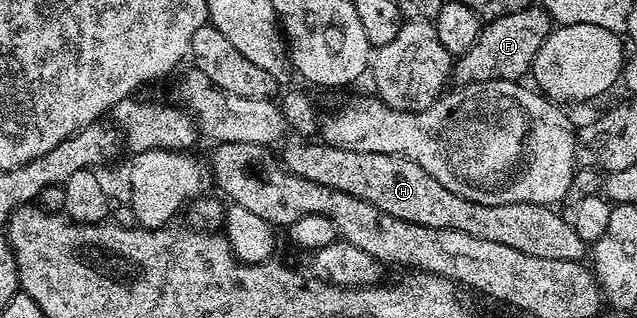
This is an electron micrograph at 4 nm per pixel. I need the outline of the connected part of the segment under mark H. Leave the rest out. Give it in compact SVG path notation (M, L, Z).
M300 142L293 152L288 152L282 156L283 163L288 171L300 176L304 180L310 182L318 182L322 186L328 186L334 190L342 190L346 194L352 194L354 198L362 198L366 202L370 202L374 206L378 206L378 210L386 210L386 214L394 214L394 218L402 218L411 224L418 226L430 226L431 228L449 228L450 230L462 230L462 234L470 234L473 238L485 239L486 242L497 242L504 246L511 246L516 250L522 250L524 254L531 254L538 258L558 258L562 261L583 261L588 254L588 245L582 238L579 238L578 232L574 230L571 221L564 219L556 212L551 205L538 203L507 203L501 206L486 206L485 203L470 202L470 198L462 198L458 194L454 194L454 190L446 190L446 186L442 186L442 182L438 182L438 178L430 178L430 174L426 174L426 170L422 170L422 166L418 166L418 162L410 162L410 158L405 156L395 156L394 154L378 154L377 152L359 152L358 150L346 150L338 146L330 146L323 142L315 142L316 144L308 144L312 142Z

